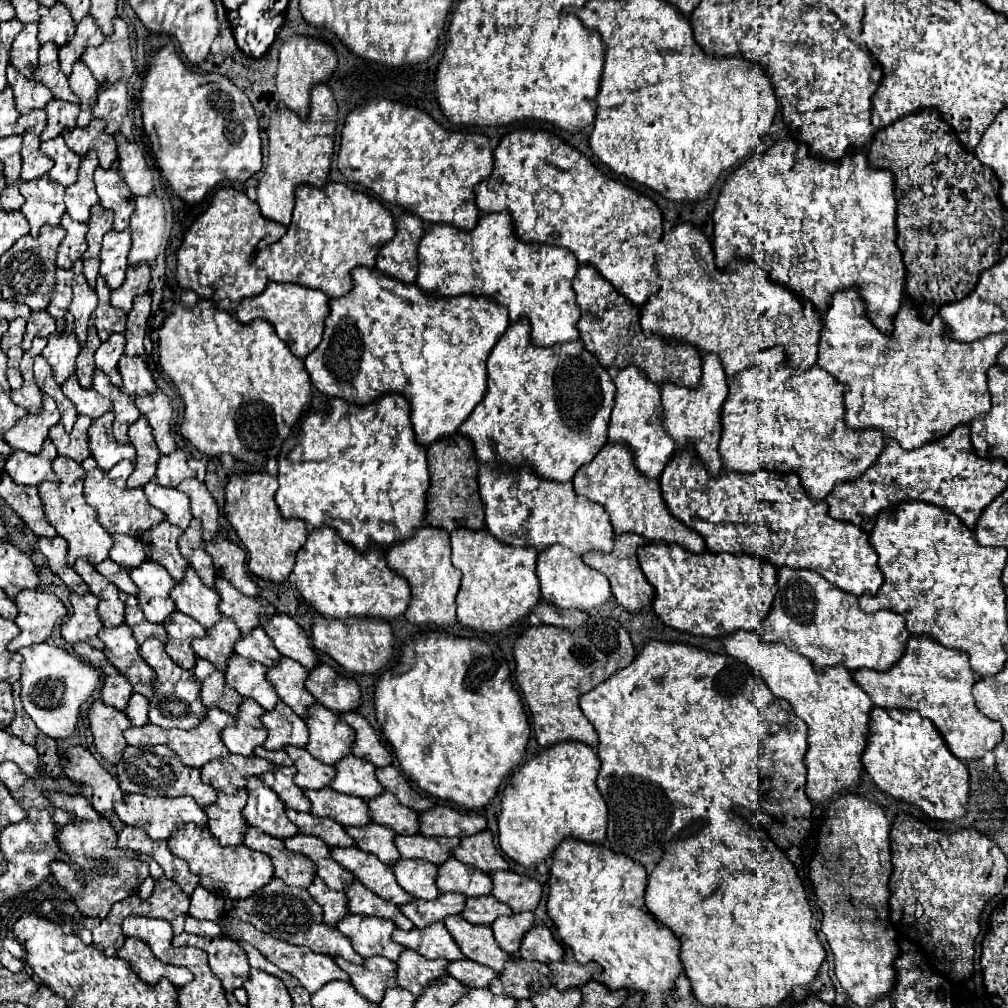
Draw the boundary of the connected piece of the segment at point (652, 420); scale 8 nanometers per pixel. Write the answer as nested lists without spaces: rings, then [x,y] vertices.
[[[626,367],[616,373],[616,403],[610,417],[608,443],[624,443],[632,455],[636,469],[644,477],[658,479],[674,455],[674,443],[668,439],[668,433],[662,427],[662,403],[660,403],[660,387],[650,383],[636,367]]]

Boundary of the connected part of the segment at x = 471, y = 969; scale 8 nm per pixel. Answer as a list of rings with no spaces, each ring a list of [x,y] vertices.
[[[458,959],[448,965],[448,975],[464,983],[466,987],[488,987],[488,983],[498,975],[494,969],[474,963],[470,959]]]

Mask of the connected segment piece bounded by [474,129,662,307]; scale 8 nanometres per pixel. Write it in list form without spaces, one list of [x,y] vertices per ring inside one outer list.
[[[516,129],[508,135],[502,137],[498,149],[494,151],[494,171],[488,179],[484,179],[478,187],[474,187],[474,193],[476,193],[476,203],[478,203],[478,209],[482,213],[510,213],[512,215],[512,223],[514,223],[514,231],[516,231],[516,237],[520,241],[526,241],[526,243],[550,243],[550,245],[556,245],[556,247],[566,247],[570,249],[578,263],[580,265],[592,265],[596,267],[596,271],[606,277],[614,289],[624,295],[634,307],[642,307],[646,305],[646,301],[650,299],[652,293],[656,293],[656,281],[654,281],[654,269],[656,269],[656,243],[662,239],[662,213],[660,209],[656,207],[656,203],[644,195],[640,195],[638,191],[626,187],[624,183],[620,181],[612,181],[608,177],[604,177],[604,173],[600,173],[586,157],[582,157],[576,149],[572,149],[568,143],[564,143],[562,139],[550,135],[548,131],[542,131],[542,129]]]

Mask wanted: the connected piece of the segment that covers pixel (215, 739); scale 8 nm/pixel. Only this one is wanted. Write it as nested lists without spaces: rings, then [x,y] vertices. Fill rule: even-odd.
[[[208,707],[204,719],[192,731],[184,731],[184,729],[162,729],[162,727],[156,727],[152,723],[146,723],[144,727],[130,727],[128,731],[124,731],[124,739],[132,747],[166,745],[174,753],[178,753],[178,757],[182,759],[184,765],[188,765],[188,767],[202,767],[202,765],[206,765],[212,759],[218,759],[218,757],[226,757],[228,755],[228,749],[226,749],[226,745],[220,739],[220,731],[226,725],[232,725],[232,723],[234,723],[234,717],[232,715],[228,715],[226,711],[220,711],[218,707],[214,707],[214,709]]]

